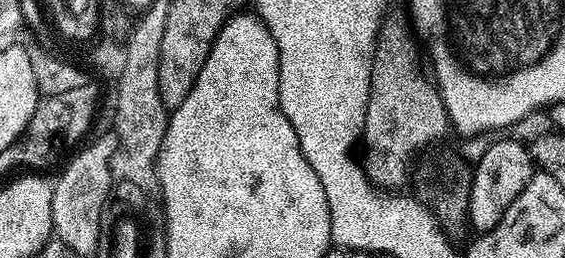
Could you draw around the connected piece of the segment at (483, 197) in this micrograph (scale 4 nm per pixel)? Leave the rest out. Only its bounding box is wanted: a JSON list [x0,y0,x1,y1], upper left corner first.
[468,136,535,234]

